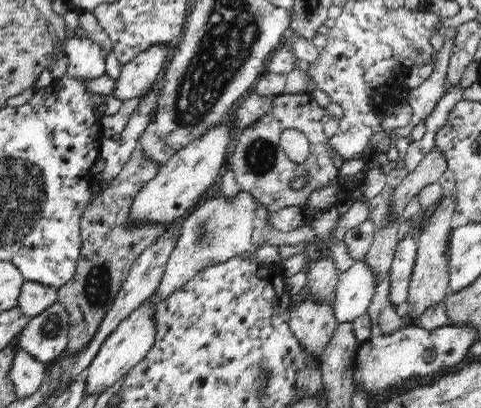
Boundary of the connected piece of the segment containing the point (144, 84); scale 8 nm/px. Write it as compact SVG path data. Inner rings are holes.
M153 45L153 47L145 49L145 51L141 51L140 55L135 57L131 63L127 63L122 67L121 75L115 80L113 97L124 102L152 91L151 86L157 79L160 79L161 70L170 61L172 49L173 45Z

